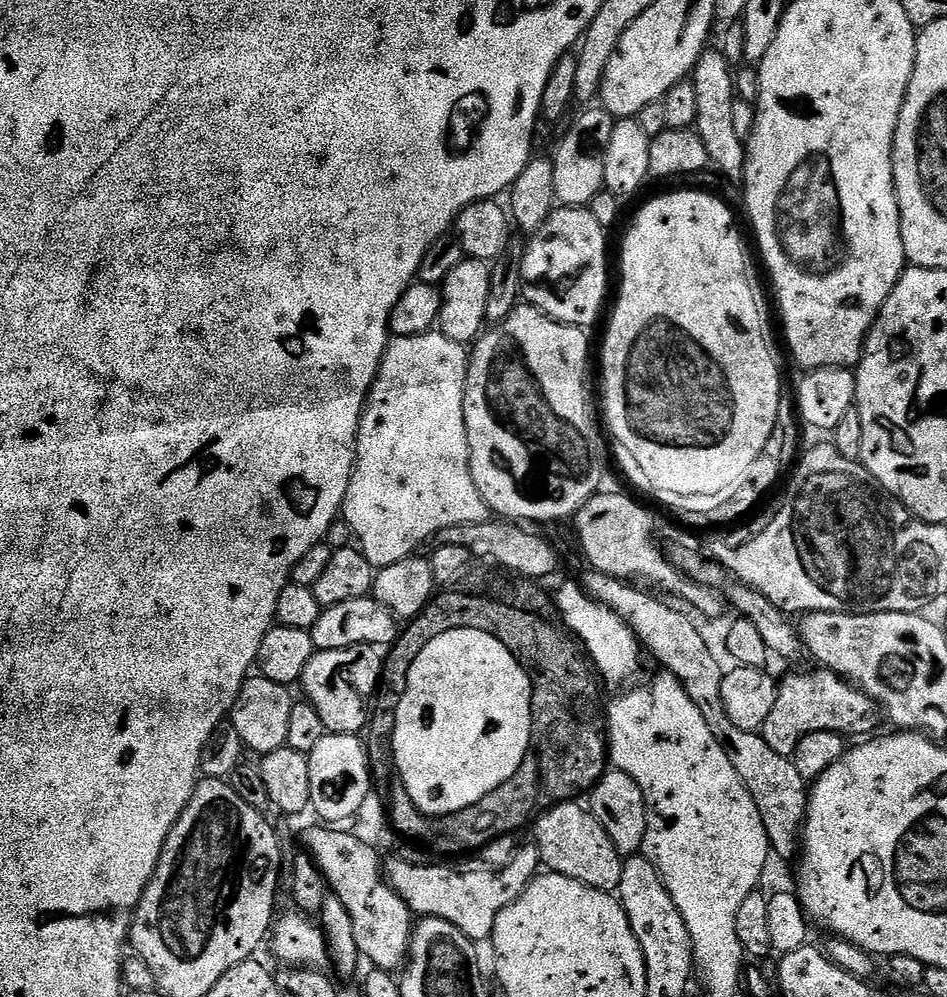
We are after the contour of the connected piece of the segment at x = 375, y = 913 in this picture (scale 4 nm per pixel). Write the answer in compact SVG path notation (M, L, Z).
M332 826L320 827L324 828L312 828L305 834L303 847L322 870L329 889L346 906L346 912L350 914L350 922L354 922L354 942L358 942L361 957L367 963L369 960L372 963L371 967L381 972L395 973L403 969L408 958L408 947L412 941L414 913L388 883L386 868L382 860L380 864L381 853L371 848L366 842L359 840L350 830L336 832L340 830Z

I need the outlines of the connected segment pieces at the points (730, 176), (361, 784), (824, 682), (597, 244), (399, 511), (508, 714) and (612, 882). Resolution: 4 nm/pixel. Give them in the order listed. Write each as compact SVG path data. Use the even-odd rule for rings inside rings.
M705 50L698 58L696 68L690 77L694 94L698 94L698 114L694 131L702 138L706 146L709 165L717 168L728 180L743 181L746 170L748 150L745 141L738 138L734 130L733 111L737 92L734 83L734 68L729 64L723 51Z
M326 734L312 752L307 753L310 762L311 811L321 816L329 825L339 825L339 820L351 821L358 806L366 802L373 791L374 777L369 768L369 754L365 741L359 735L341 736Z
M816 671L820 672L796 672L779 681L778 702L774 702L774 710L770 710L770 718L766 718L762 729L766 746L770 746L774 754L791 757L806 734L838 732L863 737L877 731L882 709L872 697L835 672Z
M560 206L551 211L540 228L527 237L528 249L518 261L523 299L558 322L591 329L608 296L608 240L604 236L606 229L598 226L598 218L587 207Z
M438 330L423 332L417 336L397 336L389 339L388 349L380 363L376 380L368 390L368 401L364 403L364 413L360 419L360 428L356 431L356 465L350 478L350 486L346 490L346 498L342 509L343 523L352 528L352 535L358 541L358 547L365 558L372 563L373 569L394 566L394 562L402 562L413 555L419 544L431 541L437 532L459 524L477 524L489 519L490 509L482 494L478 494L478 486L474 486L474 478L470 474L468 461L468 435L464 421L464 387L468 377L470 352L467 347L450 338L446 338Z
M463 628L462 630L450 630L446 634L438 634L438 638L424 644L421 654L418 655L418 658L415 658L414 664L410 666L408 688L398 702L390 745L390 756L394 761L395 771L400 771L399 783L403 784L406 791L409 792L414 806L420 812L430 818L435 818L435 816L447 818L456 815L457 812L466 810L470 806L474 806L479 800L486 798L486 794L498 790L498 786L502 786L502 782L514 778L514 774L519 770L521 762L526 758L528 741L531 739L532 694L528 672L516 661L512 651L500 640L499 636L488 630Z
M580 802L556 804L547 812L535 817L534 843L540 852L540 863L549 872L557 872L566 878L574 878L591 888L615 893L622 882L624 860L619 850L610 842L610 834Z

